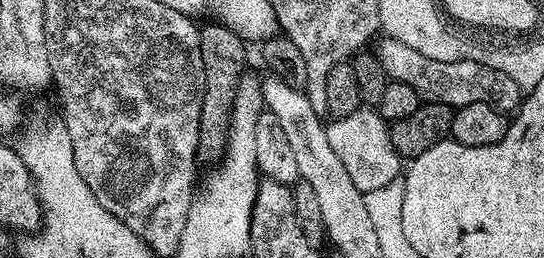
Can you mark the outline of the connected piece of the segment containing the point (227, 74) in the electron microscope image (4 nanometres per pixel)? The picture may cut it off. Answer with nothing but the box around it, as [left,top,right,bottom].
[198,24,247,163]

